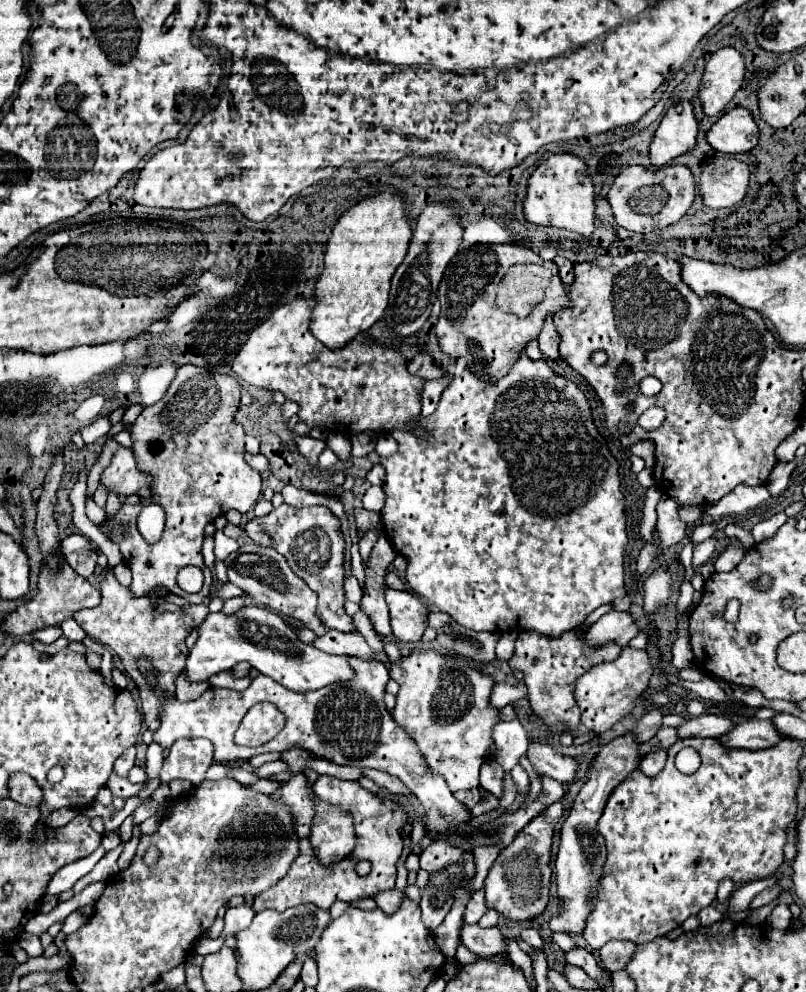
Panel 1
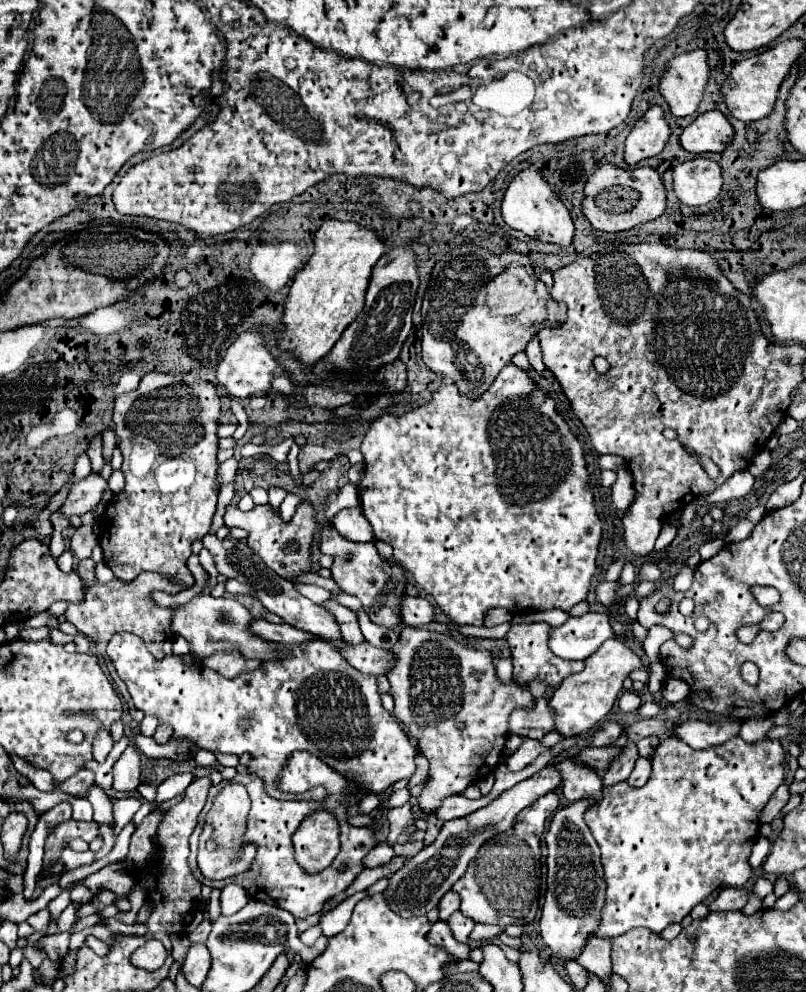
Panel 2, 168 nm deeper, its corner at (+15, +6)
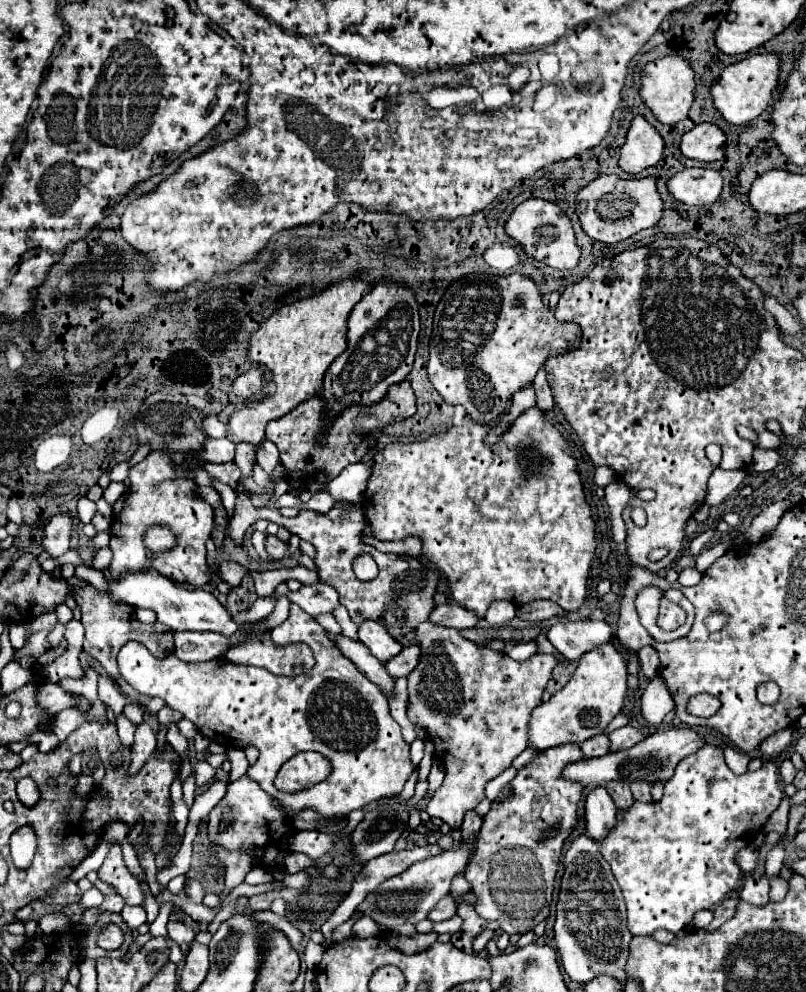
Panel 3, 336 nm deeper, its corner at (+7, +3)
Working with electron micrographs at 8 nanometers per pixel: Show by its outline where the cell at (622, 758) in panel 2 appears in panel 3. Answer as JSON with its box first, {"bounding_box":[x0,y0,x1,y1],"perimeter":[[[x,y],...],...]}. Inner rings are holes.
{"bounding_box":[605,780,633,810],"perimeter":[[[627,780],[609,782],[605,788],[607,788],[609,796],[613,798],[613,802],[615,802],[615,806],[617,806],[619,810],[629,810],[629,808],[633,806],[633,796],[631,796],[629,782],[627,782]]]}

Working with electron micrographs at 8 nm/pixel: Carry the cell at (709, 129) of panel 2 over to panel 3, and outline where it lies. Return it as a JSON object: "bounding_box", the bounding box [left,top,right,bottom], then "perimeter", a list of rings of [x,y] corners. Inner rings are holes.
{"bounding_box":[681,124,725,162],"perimeter":[[[697,124],[681,138],[681,154],[699,162],[715,162],[723,158],[725,134],[715,124]]]}

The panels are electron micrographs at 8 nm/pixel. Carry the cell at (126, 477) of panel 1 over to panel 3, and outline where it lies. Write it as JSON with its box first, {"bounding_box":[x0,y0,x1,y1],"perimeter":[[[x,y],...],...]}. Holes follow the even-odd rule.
{"bounding_box":[41,514,73,558],"perimeter":[[[57,514],[45,524],[41,546],[49,554],[49,558],[57,558],[69,550],[71,526],[73,526],[71,514]]]}

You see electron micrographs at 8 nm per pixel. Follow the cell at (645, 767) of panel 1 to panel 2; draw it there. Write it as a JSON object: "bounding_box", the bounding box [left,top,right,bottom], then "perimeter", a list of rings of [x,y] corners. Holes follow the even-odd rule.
{"bounding_box":[627,757,651,787],"perimeter":[[[639,757],[637,763],[635,763],[633,773],[631,773],[629,779],[627,779],[627,783],[633,785],[633,787],[641,787],[641,785],[647,783],[649,775],[651,775],[651,761],[649,761],[647,757]]]}

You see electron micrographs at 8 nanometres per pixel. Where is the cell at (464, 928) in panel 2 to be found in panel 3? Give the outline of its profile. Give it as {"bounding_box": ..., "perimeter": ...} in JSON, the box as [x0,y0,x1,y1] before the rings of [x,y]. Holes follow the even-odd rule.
{"bounding_box":[433,916,463,934],"perimeter":[[[453,916],[453,918],[445,920],[445,922],[435,922],[433,924],[433,932],[437,932],[437,934],[443,934],[443,932],[457,934],[461,930],[461,924],[463,924],[463,920],[459,916]]]}

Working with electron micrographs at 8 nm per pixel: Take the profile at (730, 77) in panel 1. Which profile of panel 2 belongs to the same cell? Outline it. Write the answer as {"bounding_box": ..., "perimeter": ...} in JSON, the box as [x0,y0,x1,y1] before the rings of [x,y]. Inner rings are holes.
{"bounding_box":[659,49,711,117],"perimeter":[[[695,49],[677,55],[659,81],[659,91],[675,117],[693,115],[703,99],[705,81],[711,77],[711,67],[705,49]]]}

